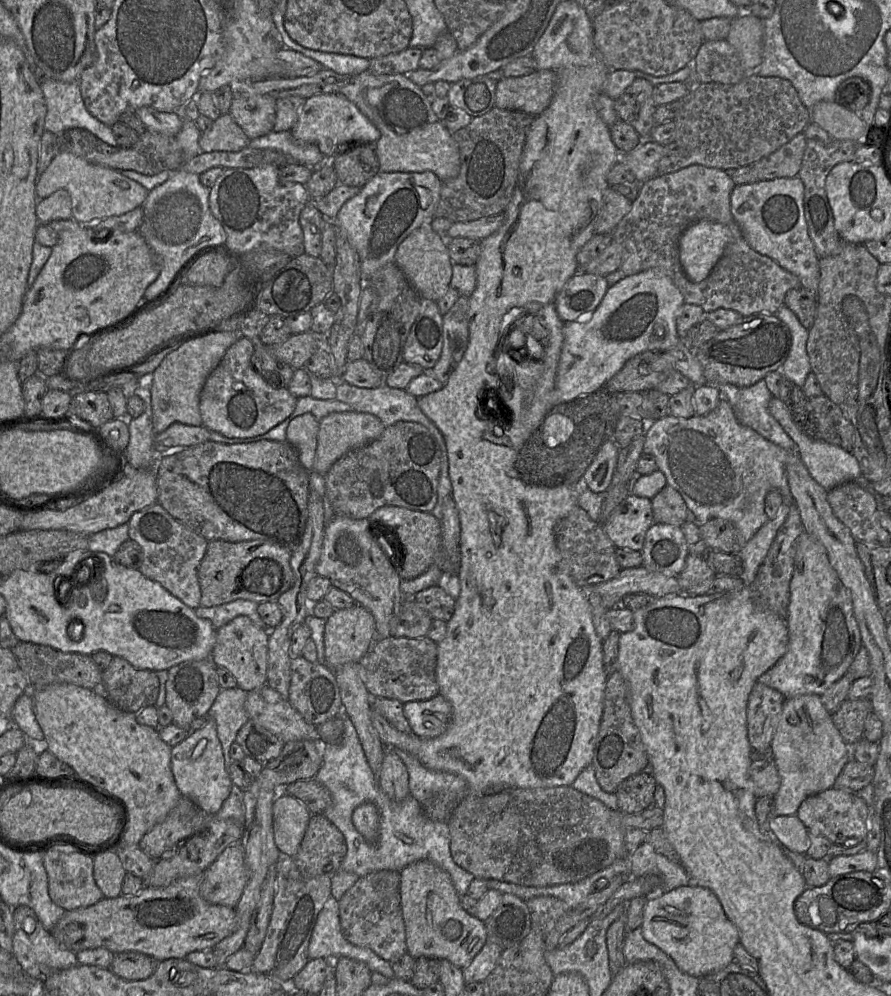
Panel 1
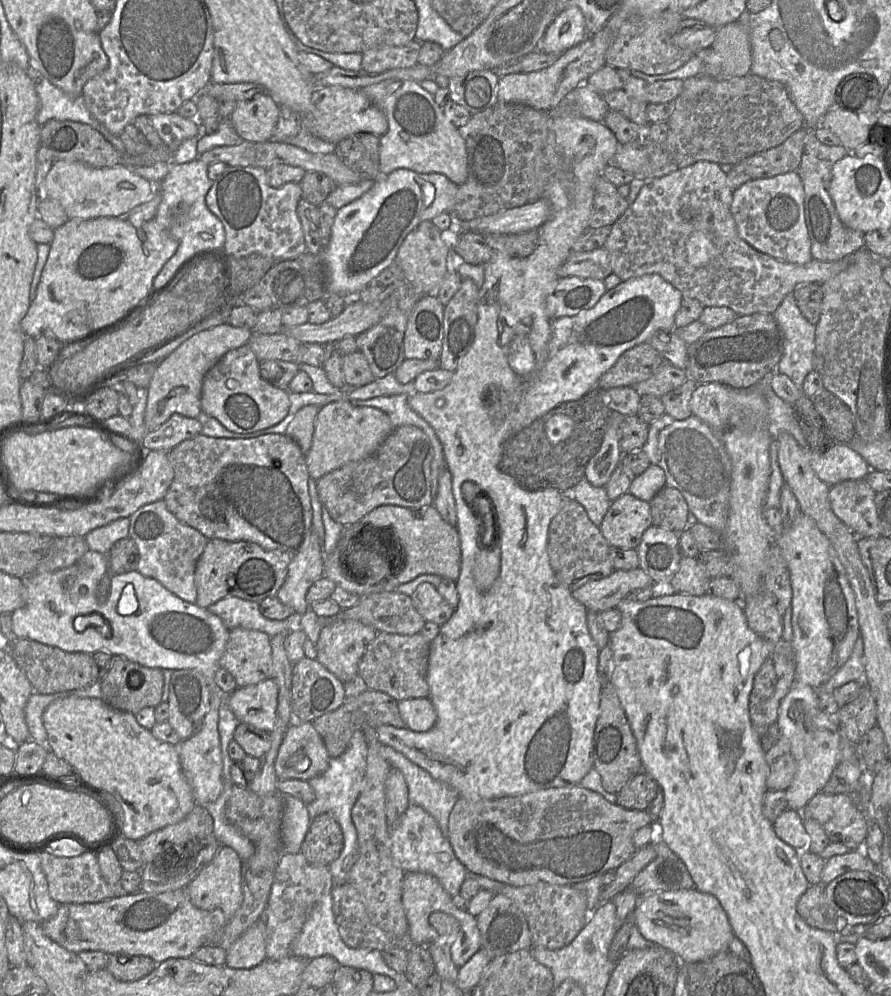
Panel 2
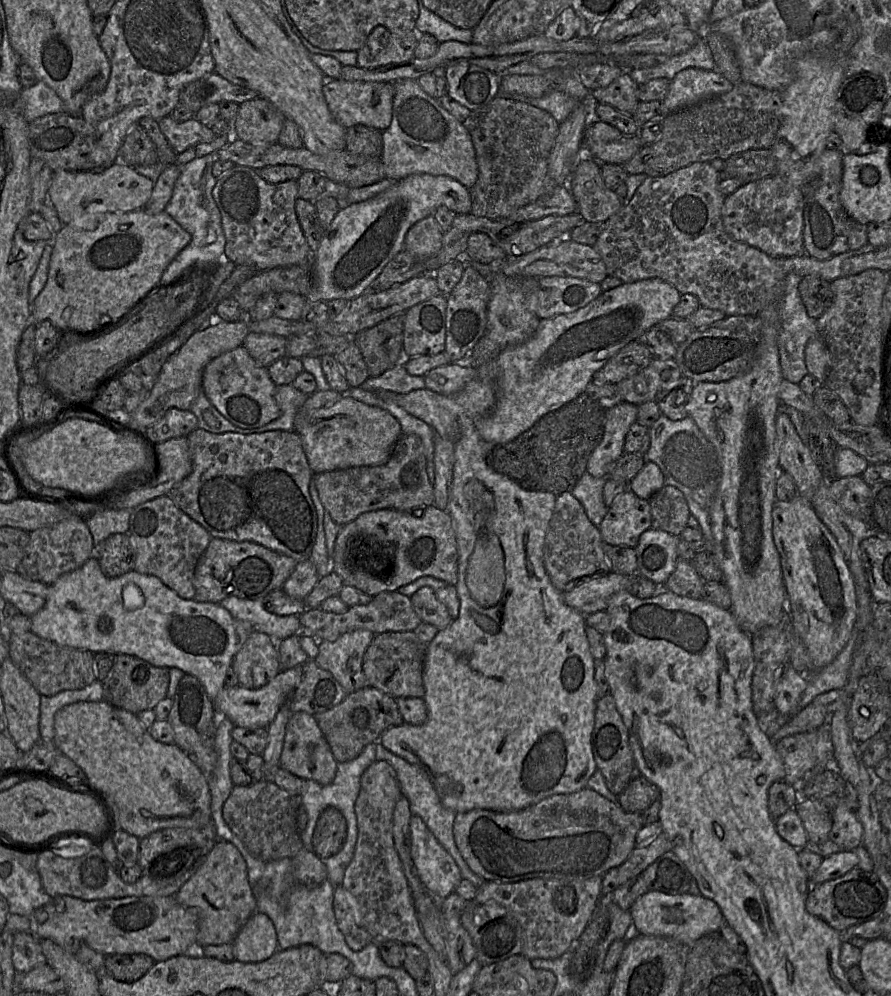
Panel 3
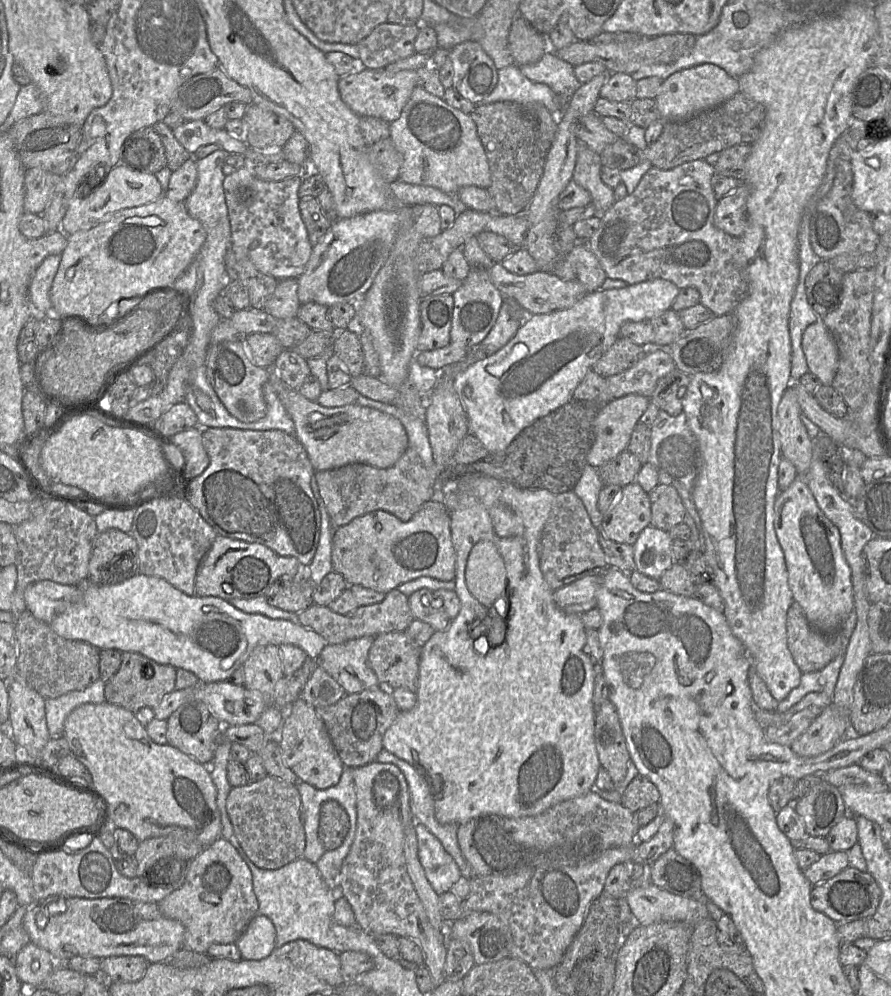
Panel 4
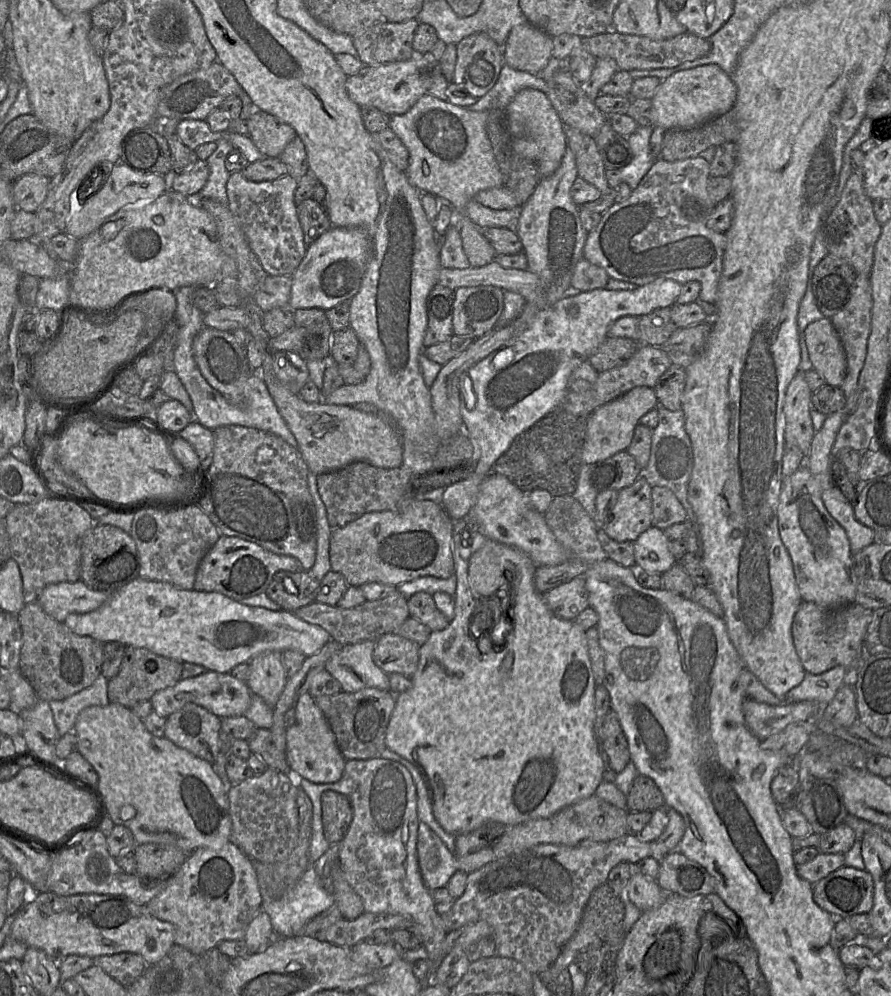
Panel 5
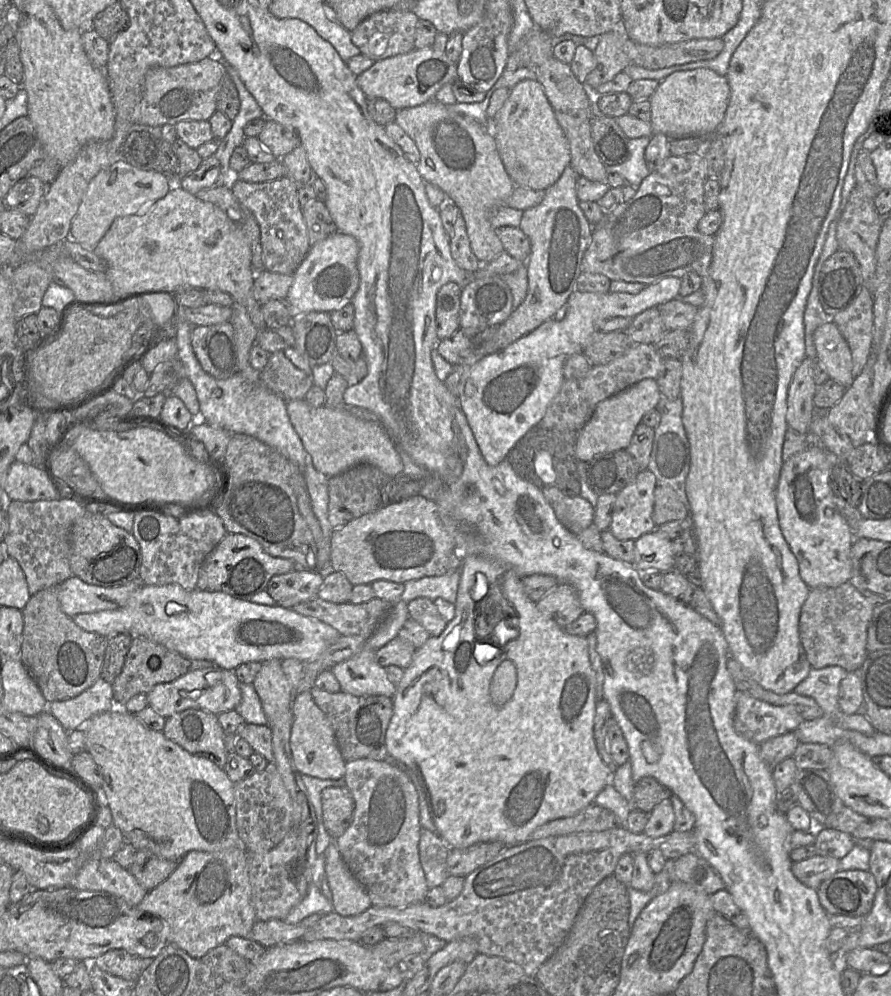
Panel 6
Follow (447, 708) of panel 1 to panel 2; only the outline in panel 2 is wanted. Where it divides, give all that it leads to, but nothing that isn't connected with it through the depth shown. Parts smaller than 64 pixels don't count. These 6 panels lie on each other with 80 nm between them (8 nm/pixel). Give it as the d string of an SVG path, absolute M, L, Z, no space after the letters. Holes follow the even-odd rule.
M429 698L400 700L398 708L406 727L412 731L426 732L436 723L437 714Z

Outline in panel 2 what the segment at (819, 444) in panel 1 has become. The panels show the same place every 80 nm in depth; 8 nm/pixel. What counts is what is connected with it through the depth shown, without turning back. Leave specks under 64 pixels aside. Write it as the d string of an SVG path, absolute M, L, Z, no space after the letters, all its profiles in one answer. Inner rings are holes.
M832 443L825 451L810 451L810 463L829 486L846 480L864 480L870 471L868 463L848 444Z

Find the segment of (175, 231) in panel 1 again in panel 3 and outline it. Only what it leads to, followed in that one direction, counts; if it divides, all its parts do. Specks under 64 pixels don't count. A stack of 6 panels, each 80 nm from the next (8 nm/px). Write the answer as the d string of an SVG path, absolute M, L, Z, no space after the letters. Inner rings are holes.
M216 151L181 166L181 173L174 185L172 197L164 210L191 235L191 241L169 264L160 282L199 281L200 293L193 310L193 317L204 310L211 280L216 273L217 265L224 260L226 238L220 211L212 197L212 190L217 182L217 178L212 174L212 168L218 160Z

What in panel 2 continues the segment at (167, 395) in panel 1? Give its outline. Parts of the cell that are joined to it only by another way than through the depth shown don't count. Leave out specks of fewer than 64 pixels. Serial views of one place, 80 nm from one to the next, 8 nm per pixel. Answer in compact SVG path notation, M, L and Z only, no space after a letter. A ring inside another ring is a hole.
M221 324L193 335L159 363L148 387L144 417L147 430L156 430L175 413L198 418L202 411L201 391L205 375L228 351L248 344L251 334L251 329Z

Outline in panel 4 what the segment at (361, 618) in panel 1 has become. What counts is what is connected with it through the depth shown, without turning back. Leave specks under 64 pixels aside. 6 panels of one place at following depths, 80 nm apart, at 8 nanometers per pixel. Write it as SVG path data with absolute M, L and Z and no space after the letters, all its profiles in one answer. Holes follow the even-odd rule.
M365 636L340 644L327 643L314 661L343 687L346 694L380 686L368 663L373 640Z

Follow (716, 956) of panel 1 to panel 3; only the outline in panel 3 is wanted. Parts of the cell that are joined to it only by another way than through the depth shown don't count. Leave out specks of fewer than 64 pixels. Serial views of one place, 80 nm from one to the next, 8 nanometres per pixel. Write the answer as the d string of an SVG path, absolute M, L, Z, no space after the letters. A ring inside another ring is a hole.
M648 890L635 900L629 911L638 934L670 938L687 947L707 934L718 932L726 922L713 900L689 893L669 895Z

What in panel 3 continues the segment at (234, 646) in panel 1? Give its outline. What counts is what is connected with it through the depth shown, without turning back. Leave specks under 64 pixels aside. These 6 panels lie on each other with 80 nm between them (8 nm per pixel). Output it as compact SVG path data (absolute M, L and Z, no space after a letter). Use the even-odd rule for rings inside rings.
M252 631L233 657L231 669L240 686L258 689L281 670L277 641L263 632Z

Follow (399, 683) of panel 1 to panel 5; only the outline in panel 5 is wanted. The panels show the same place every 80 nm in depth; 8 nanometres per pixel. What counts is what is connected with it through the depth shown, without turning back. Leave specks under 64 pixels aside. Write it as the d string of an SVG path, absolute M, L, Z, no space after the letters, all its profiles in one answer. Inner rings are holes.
M387 633L375 641L374 663L386 674L399 673L411 678L419 661L420 646L399 635Z

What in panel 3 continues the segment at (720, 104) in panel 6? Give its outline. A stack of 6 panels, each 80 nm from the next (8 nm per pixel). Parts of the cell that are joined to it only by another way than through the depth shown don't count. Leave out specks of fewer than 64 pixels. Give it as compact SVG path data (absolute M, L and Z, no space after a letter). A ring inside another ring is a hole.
M687 68L670 81L668 93L662 103L670 112L674 112L705 98L727 93L734 85L718 71Z

